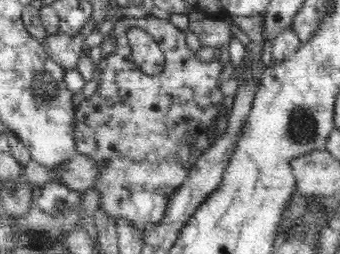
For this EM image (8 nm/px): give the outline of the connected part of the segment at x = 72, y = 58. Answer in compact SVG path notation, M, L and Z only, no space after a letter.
M53 33L48 34L43 40L42 48L47 52L50 62L59 63L66 72L69 72L71 67L77 67L85 41L81 34L68 36L65 33Z

